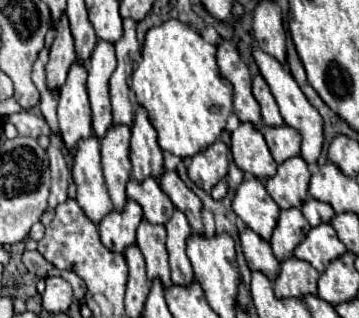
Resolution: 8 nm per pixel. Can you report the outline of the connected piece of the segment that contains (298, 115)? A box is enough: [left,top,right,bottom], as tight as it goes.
[253,43,323,165]

